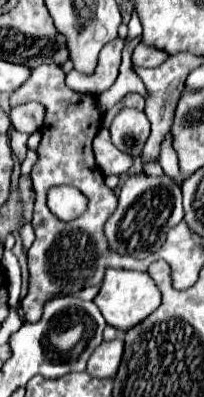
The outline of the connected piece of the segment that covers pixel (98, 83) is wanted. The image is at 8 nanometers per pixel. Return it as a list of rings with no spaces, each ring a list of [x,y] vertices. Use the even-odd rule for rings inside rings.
[[[121,38],[109,42],[101,50],[97,72],[93,72],[93,76],[81,76],[81,72],[71,70],[65,78],[65,84],[81,94],[99,95],[105,92],[115,82],[115,78],[119,74],[121,50],[123,50],[123,40]]]

